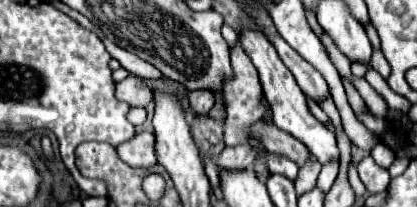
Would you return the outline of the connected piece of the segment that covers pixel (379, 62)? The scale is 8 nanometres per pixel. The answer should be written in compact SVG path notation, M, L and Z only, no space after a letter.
M375 50L375 52L373 52L371 68L375 68L375 70L385 78L385 80L387 80L387 78L389 78L389 74L391 74L391 66L389 66L389 62L385 60L383 52L379 52L379 50Z

